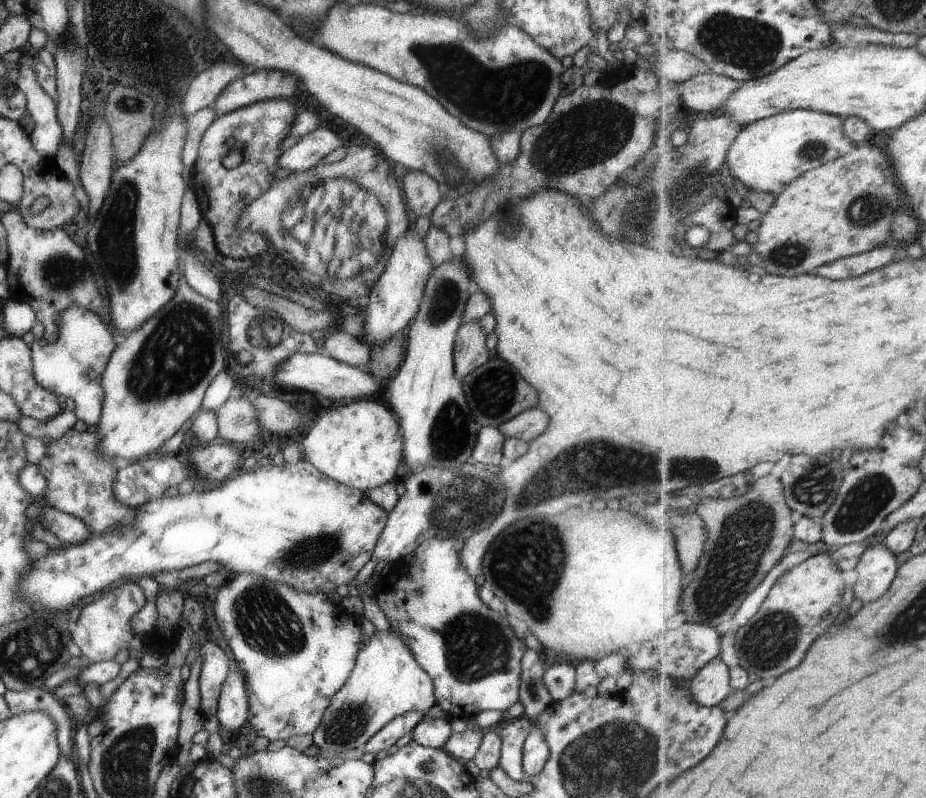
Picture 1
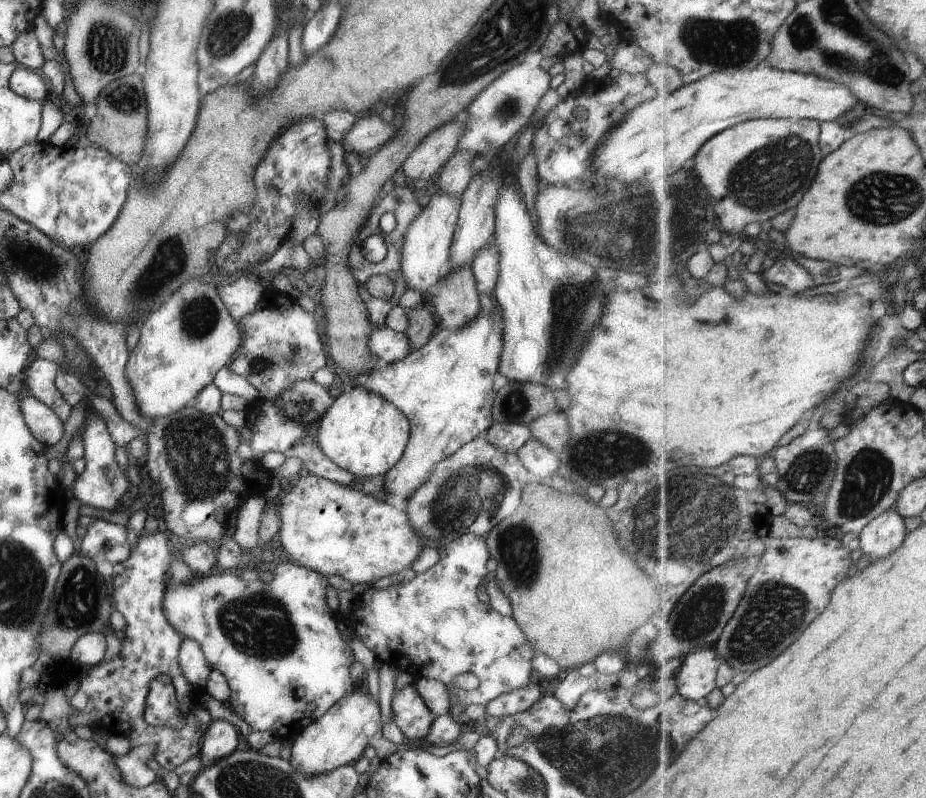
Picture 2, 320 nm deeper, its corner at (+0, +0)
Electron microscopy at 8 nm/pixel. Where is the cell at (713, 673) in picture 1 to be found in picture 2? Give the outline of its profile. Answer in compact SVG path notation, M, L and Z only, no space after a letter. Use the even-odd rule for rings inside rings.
M699 650L673 667L678 692L688 700L704 702L716 690L719 660L715 650Z

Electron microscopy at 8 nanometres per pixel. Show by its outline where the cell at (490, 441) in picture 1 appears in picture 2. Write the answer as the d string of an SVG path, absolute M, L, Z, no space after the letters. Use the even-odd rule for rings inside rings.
M493 423L482 432L485 442L495 446L501 452L516 451L527 441L531 439L531 432L527 425L518 423Z

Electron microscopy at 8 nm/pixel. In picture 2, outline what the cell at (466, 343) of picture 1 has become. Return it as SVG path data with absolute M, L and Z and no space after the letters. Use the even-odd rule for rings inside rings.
M470 265L441 276L435 288L437 292L432 301L437 328L457 330L475 320L475 316L480 313L478 292Z

